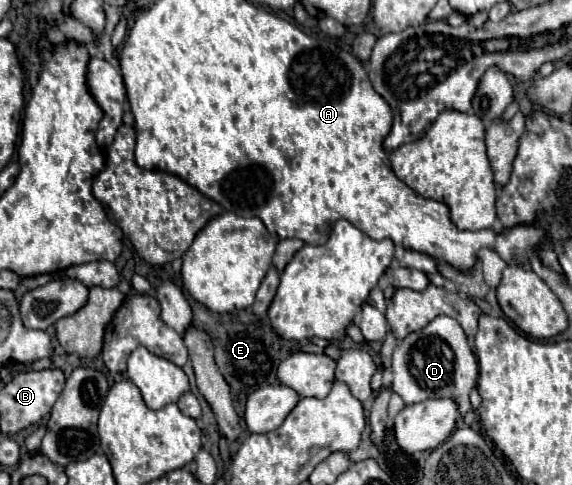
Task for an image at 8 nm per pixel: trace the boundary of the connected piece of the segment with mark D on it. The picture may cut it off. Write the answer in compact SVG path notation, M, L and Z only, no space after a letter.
M438 316L422 330L400 340L392 356L392 374L392 390L408 406L430 398L452 398L462 417L472 410L468 396L478 380L478 364L462 326L450 316Z

